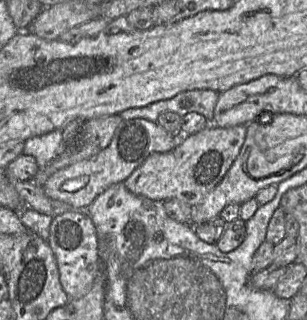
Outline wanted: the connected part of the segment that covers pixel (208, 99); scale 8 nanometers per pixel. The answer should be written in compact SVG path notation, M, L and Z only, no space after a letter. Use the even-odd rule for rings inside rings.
M210 89L184 91L171 99L161 100L144 107L130 108L119 114L123 121L136 118L156 122L160 113L171 111L180 117L196 112L204 116L207 124L212 122L213 113L218 101L219 93Z

